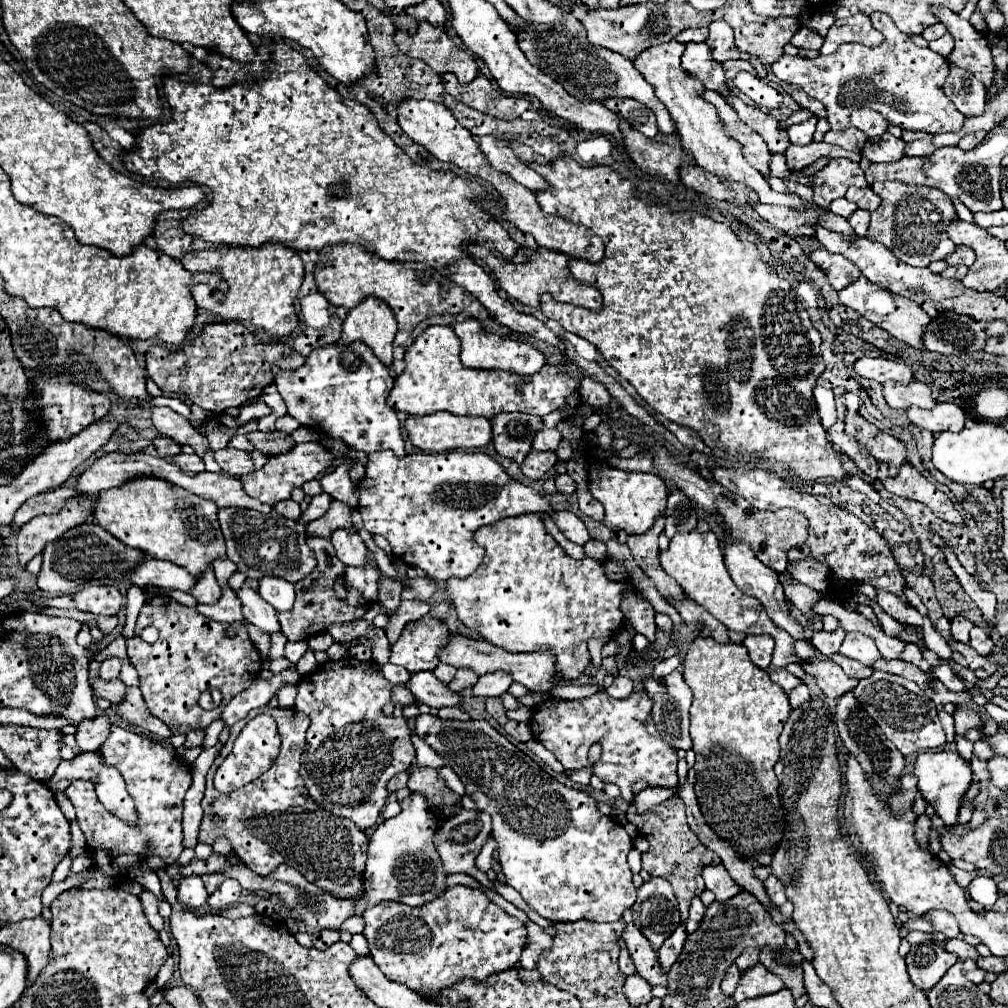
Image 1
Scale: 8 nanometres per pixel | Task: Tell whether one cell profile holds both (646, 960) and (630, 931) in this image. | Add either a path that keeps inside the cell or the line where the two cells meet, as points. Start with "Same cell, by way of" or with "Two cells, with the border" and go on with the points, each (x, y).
Same cell, by way of (646, 959)

